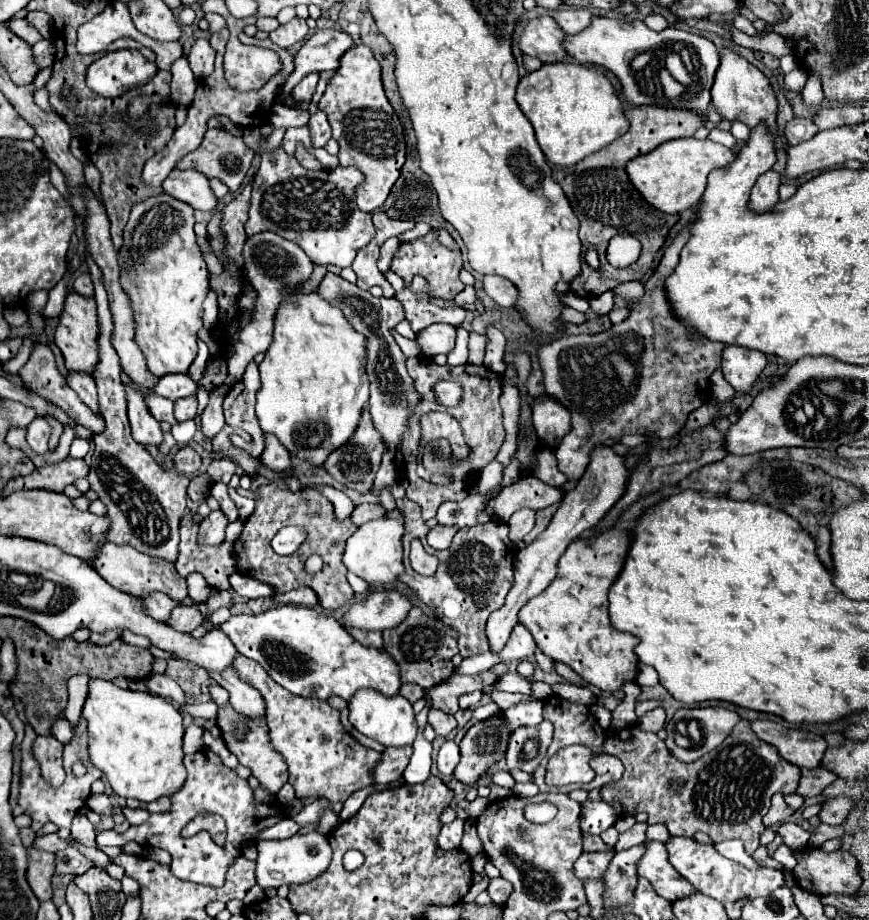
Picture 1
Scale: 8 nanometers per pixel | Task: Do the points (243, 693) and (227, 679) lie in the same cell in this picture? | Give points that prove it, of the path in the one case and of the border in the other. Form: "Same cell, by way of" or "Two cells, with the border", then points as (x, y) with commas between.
Same cell, by way of (236, 684)

